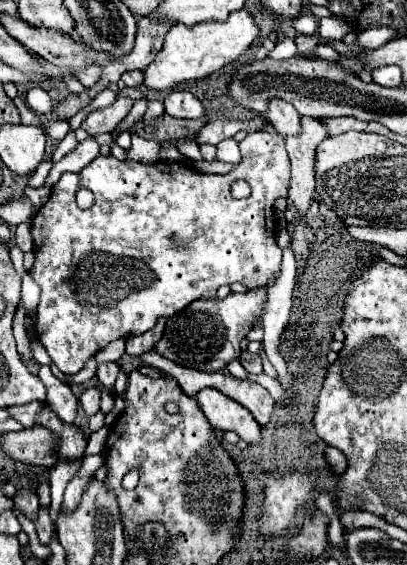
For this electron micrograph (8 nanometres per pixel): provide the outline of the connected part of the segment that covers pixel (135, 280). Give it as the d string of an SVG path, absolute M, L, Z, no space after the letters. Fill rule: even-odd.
M264 130L262 132L250 132L240 142L240 152L242 152L242 162L230 174L224 174L224 176L202 174L202 172L196 172L194 168L190 168L190 166L186 166L182 162L142 164L142 162L134 162L134 160L120 162L120 160L116 160L112 156L98 156L84 170L80 170L76 174L74 172L62 174L58 184L52 188L50 200L32 218L32 238L34 238L32 252L34 252L36 258L34 258L32 268L28 270L28 274L38 282L40 290L42 290L40 304L38 304L38 310L36 310L36 336L38 336L38 342L44 344L48 356L60 368L60 372L64 372L64 374L80 372L84 368L84 364L96 352L106 348L110 342L120 340L120 338L128 338L130 334L132 336L144 334L146 330L156 326L158 318L170 318L170 316L178 314L180 310L184 310L194 300L214 298L216 290L220 286L224 286L224 284L242 282L246 288L256 288L256 286L272 284L278 278L280 262L282 262L282 248L276 244L276 222L274 222L274 208L272 208L272 204L274 204L276 198L282 196L280 192L288 192L290 162L288 162L288 154L286 154L286 148L284 148L284 136L278 134L278 132L264 132ZM236 180L246 180L250 184L250 188L252 188L250 198L242 198L242 200L232 198L230 188L232 188L232 184ZM80 188L88 188L94 194L94 206L88 208L88 210L80 210L76 206L76 192Z

